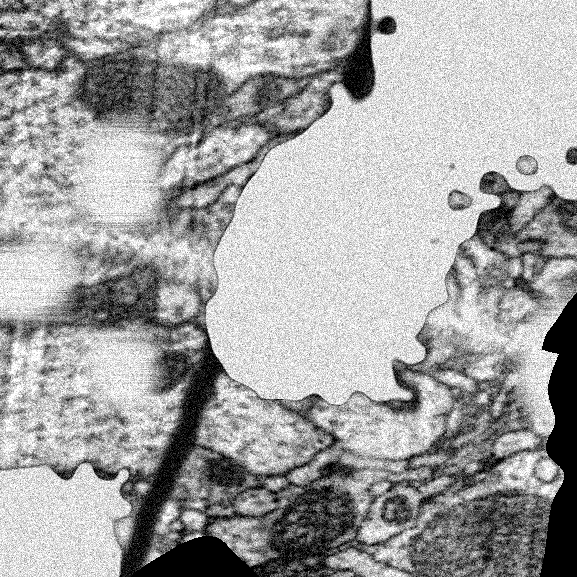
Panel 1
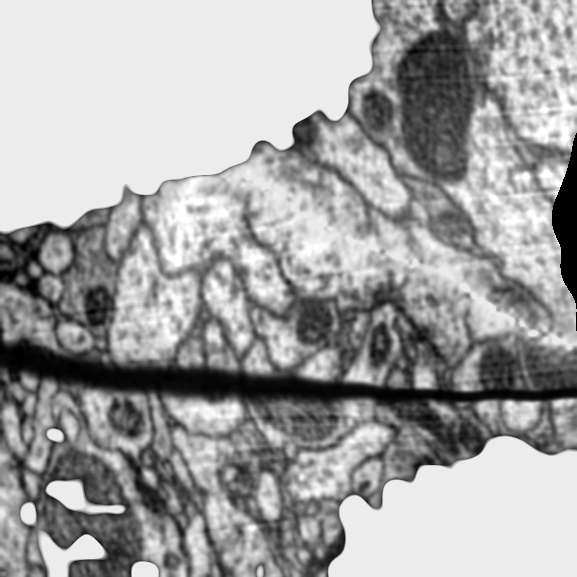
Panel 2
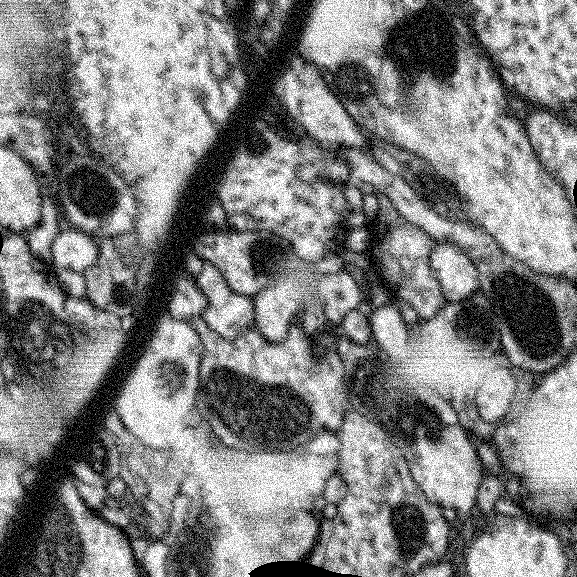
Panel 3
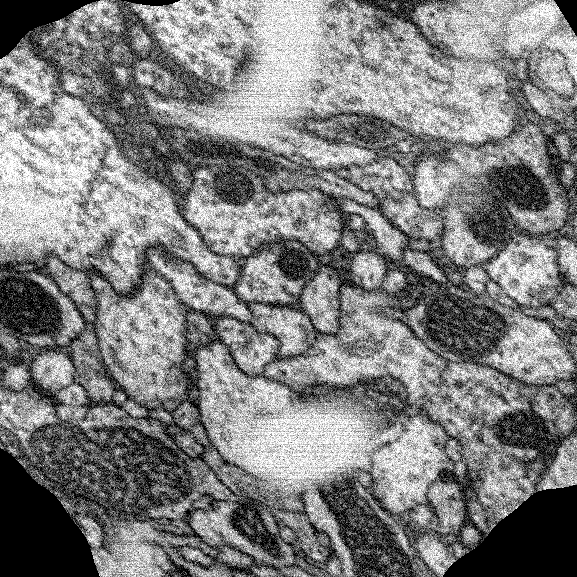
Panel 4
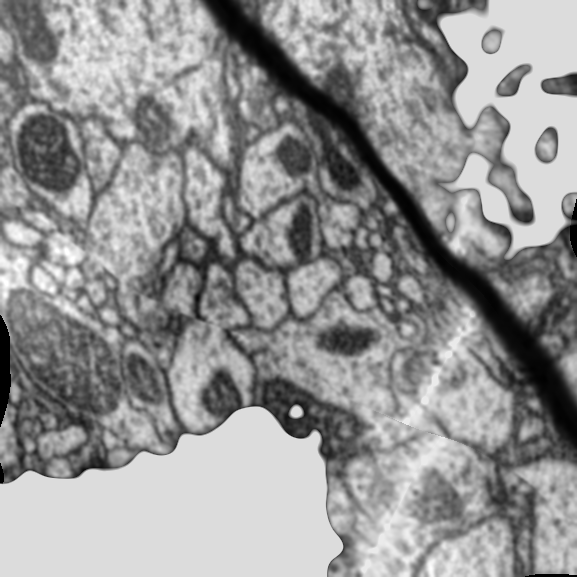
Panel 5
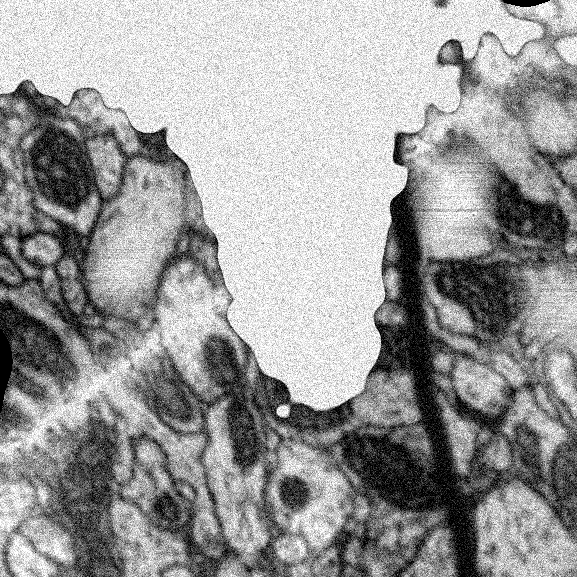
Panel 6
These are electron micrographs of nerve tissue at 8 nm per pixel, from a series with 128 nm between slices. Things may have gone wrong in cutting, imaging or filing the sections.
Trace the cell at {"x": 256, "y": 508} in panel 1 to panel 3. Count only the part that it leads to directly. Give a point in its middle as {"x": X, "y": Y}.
{"x": 81, "y": 311}

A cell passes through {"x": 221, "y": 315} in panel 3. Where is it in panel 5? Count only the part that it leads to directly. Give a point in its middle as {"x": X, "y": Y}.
{"x": 262, "y": 290}

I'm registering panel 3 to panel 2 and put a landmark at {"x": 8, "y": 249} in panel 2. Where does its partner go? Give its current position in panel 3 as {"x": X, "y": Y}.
{"x": 21, "y": 238}

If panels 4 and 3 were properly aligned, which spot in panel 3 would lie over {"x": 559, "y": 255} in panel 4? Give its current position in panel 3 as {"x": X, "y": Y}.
{"x": 524, "y": 388}

